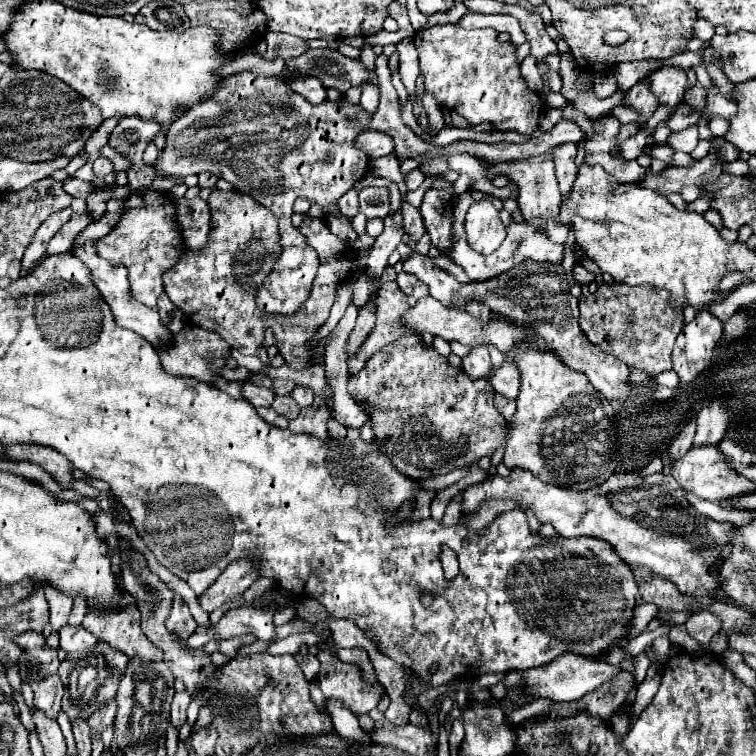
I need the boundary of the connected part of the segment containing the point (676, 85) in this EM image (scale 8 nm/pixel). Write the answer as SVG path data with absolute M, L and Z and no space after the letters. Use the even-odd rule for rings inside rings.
M662 67L646 75L642 81L648 85L652 95L658 97L660 105L668 109L674 109L682 101L682 95L686 91L686 75L676 67Z

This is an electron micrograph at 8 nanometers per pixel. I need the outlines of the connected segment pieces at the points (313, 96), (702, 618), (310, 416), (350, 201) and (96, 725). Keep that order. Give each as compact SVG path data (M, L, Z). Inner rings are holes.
M318 77L294 79L294 83L290 87L294 91L298 91L302 97L306 97L310 103L324 103L326 101L326 87L322 87Z
M700 611L700 613L692 613L688 617L686 629L688 629L690 637L696 639L706 649L710 639L722 629L722 623L720 623L720 619L716 615L712 615L708 611Z
M306 407L300 411L300 415L294 421L290 421L290 431L292 433L306 433L306 435L326 441L330 437L328 427L326 427L330 417L332 417L332 413L328 411L328 407L320 407L320 409Z
M350 189L342 199L338 201L338 209L344 217L354 217L358 213L358 191Z
M108 701L106 705L100 707L100 711L92 713L90 719L88 719L88 725L90 725L90 733L92 737L100 737L104 729L108 729L112 723L114 723L114 717L116 717L116 701Z

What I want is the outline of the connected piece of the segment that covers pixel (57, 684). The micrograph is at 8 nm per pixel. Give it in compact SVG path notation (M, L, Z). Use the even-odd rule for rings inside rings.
M46 677L40 683L34 683L34 705L50 719L56 719L60 713L60 699L64 685L58 677Z

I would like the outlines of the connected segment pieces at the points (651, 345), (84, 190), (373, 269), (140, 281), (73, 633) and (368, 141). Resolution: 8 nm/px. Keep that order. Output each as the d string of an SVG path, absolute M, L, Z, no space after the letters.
M602 283L596 293L590 294L588 297L579 299L579 324L584 331L584 335L602 351L612 353L614 357L618 357L620 361L624 361L630 369L642 369L646 371L652 379L656 379L658 373L662 371L670 371L670 353L672 353L672 345L680 333L680 329L684 327L684 317L682 317L682 309L672 309L668 305L668 293L666 291L658 291L652 287L628 287L624 283L614 283L614 285L606 285Z
M68 177L68 179L64 179L62 185L64 185L64 191L66 191L66 193L70 193L72 197L82 197L82 199L94 189L90 183L80 181L80 179L76 179L76 177Z
M392 213L390 217L384 219L384 233L376 239L376 243L372 245L370 253L368 253L368 261L366 261L366 273L372 285L380 283L380 277L386 269L386 261L392 255L392 251L398 247L398 243L402 241L404 235L404 227L402 227L402 217L400 213Z
M164 195L162 205L144 205L136 209L124 207L112 231L96 241L96 251L102 259L110 263L122 263L128 269L128 281L134 299L148 307L156 307L158 297L164 293L162 275L176 267L176 263L186 253L186 243L182 233L174 229L176 225L176 203L170 195Z
M66 625L60 629L60 649L64 649L66 653L88 651L96 643L98 643L98 639L92 633L88 633L84 627Z
M364 131L356 137L354 141L356 147L364 149L364 153L370 157L370 159L378 159L378 157L384 157L384 155L390 155L392 149L394 149L394 139L386 133L378 133L378 131Z

